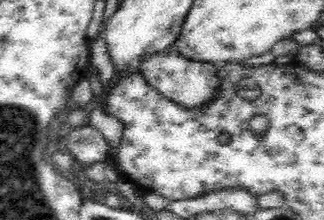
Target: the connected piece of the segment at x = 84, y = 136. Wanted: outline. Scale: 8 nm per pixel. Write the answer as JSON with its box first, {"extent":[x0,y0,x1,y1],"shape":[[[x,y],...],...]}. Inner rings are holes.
{"extent":[60,127,109,166],"shape":[[[76,127],[60,144],[65,144],[61,150],[71,153],[73,158],[86,166],[93,166],[96,162],[103,162],[109,157],[109,141],[105,136],[94,127]]]}

